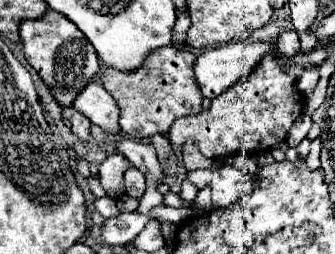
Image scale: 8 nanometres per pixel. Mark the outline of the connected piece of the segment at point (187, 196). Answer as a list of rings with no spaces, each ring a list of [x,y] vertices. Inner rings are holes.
[[[186,178],[182,183],[180,196],[187,206],[191,205],[194,202],[197,193],[198,189],[194,185],[192,185],[192,183],[190,183],[190,181],[188,181],[188,179]]]

